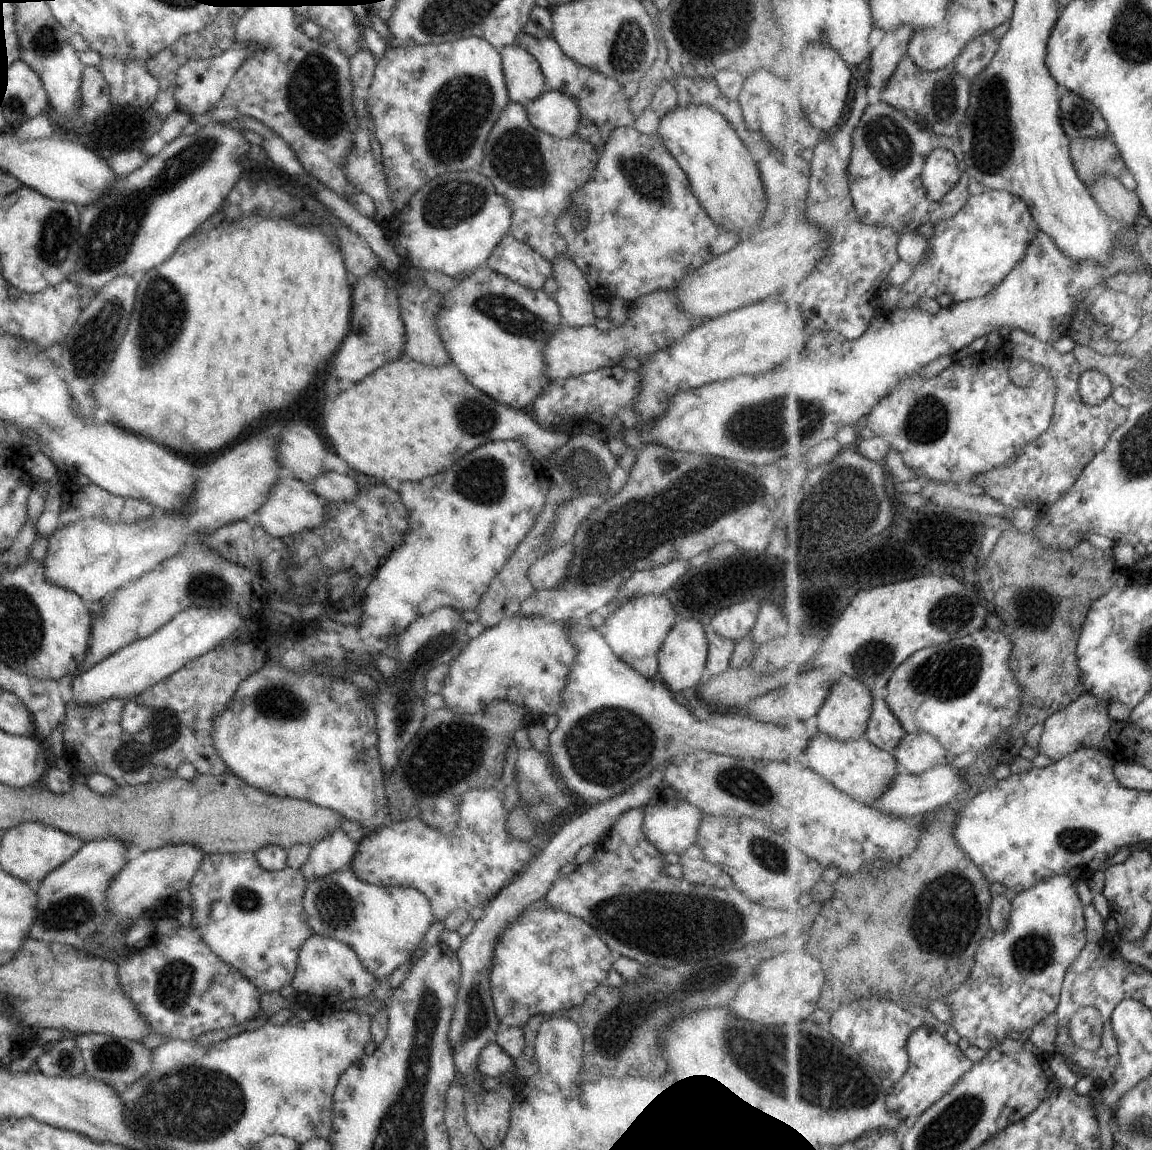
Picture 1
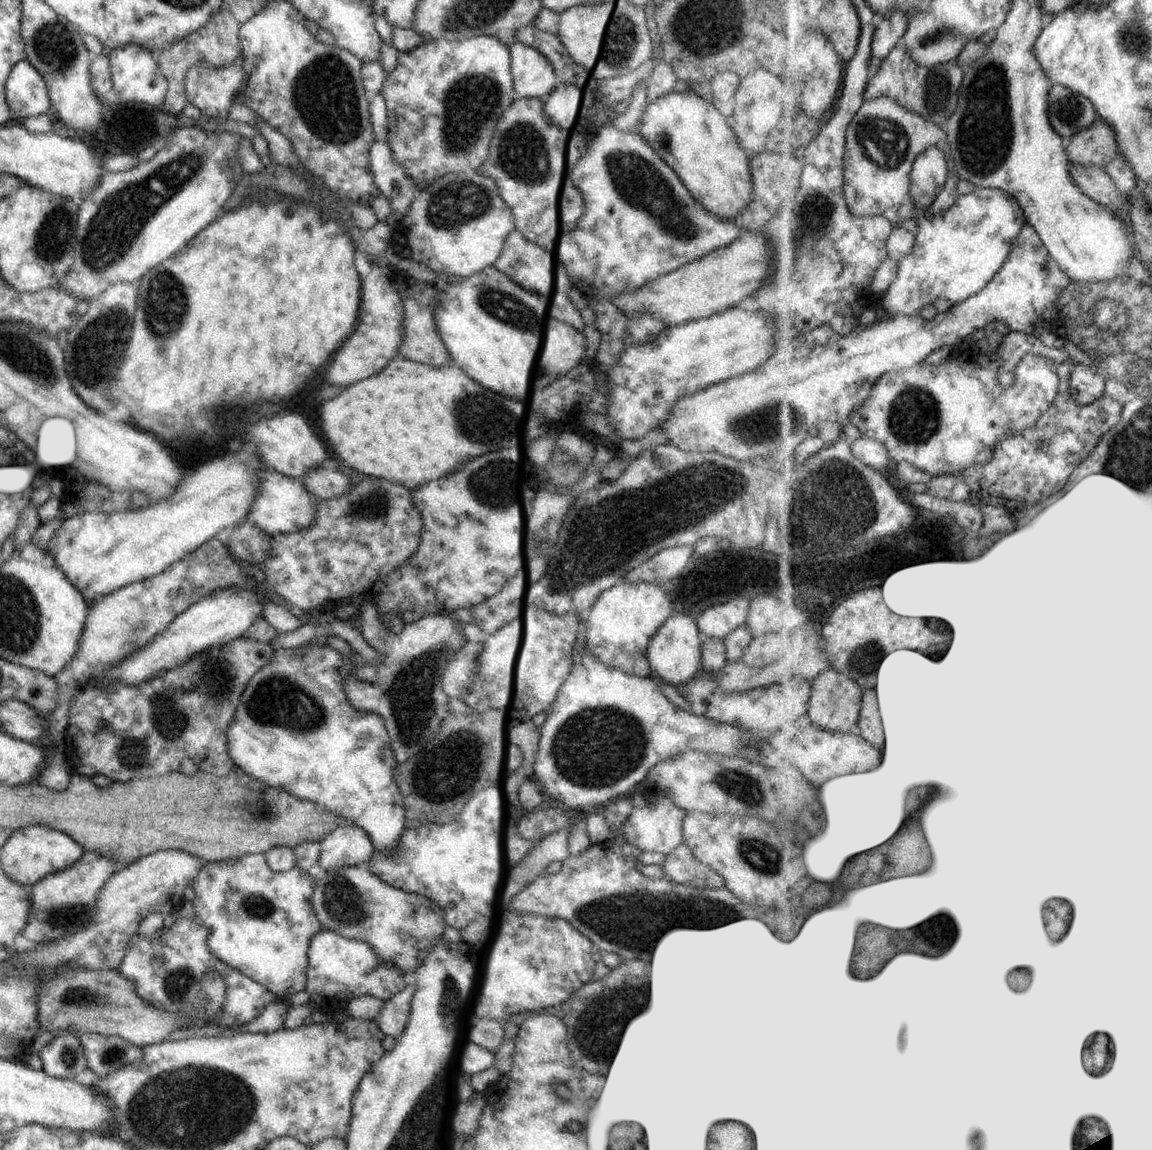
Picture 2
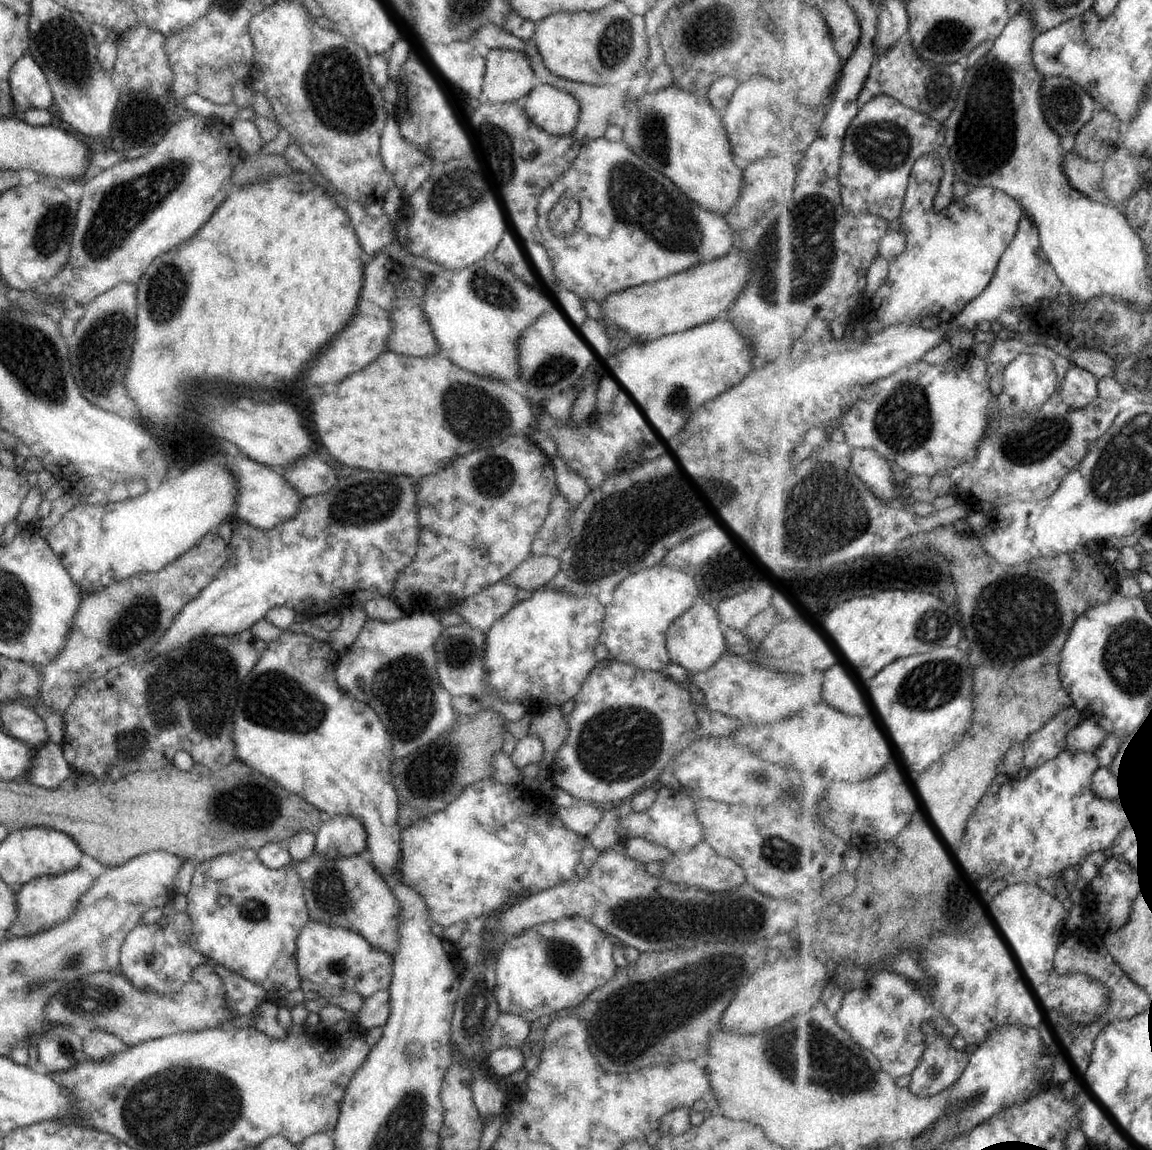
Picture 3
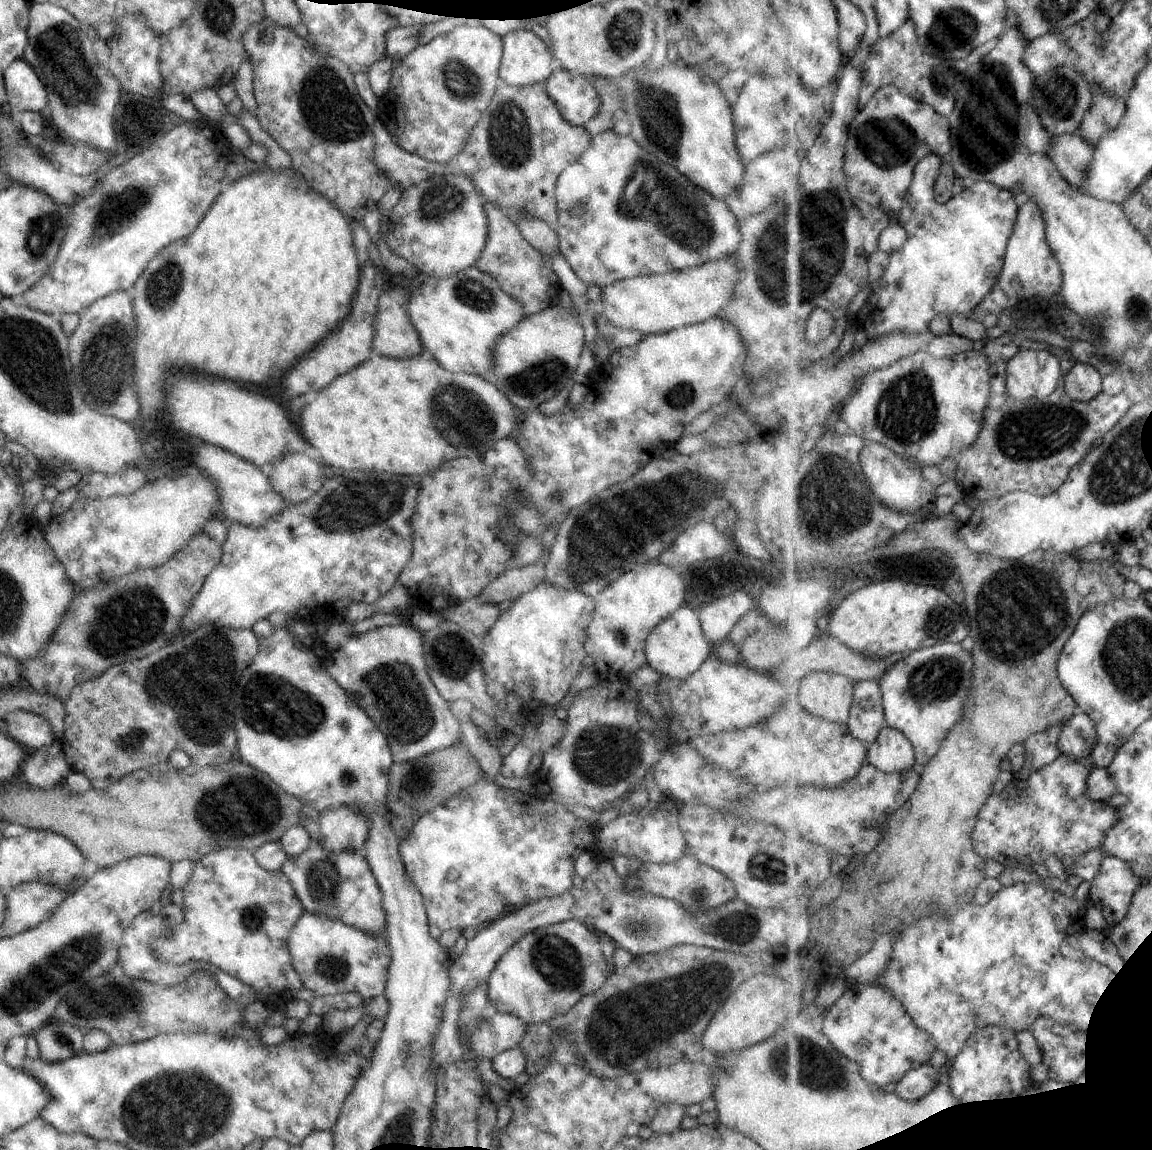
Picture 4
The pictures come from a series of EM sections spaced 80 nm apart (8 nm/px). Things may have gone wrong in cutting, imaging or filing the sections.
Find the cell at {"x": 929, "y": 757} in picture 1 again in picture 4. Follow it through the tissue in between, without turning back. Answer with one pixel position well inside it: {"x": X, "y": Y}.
{"x": 892, "y": 753}

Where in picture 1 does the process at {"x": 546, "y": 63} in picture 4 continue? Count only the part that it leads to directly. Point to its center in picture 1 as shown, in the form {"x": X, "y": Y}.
{"x": 523, "y": 77}

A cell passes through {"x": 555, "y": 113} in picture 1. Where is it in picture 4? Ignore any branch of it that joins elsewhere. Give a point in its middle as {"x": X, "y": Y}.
{"x": 572, "y": 94}

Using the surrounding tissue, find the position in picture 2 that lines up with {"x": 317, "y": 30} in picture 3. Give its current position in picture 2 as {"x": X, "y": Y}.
{"x": 309, "y": 42}

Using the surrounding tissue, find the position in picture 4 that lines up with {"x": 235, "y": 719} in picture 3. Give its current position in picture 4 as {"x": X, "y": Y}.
{"x": 233, "y": 721}

